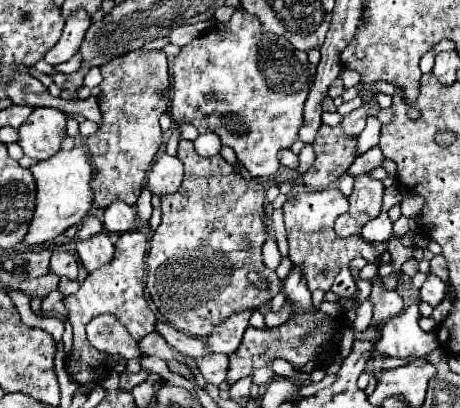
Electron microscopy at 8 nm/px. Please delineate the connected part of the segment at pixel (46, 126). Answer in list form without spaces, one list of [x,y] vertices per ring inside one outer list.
[[[36,107],[18,127],[18,135],[18,145],[26,157],[36,161],[48,159],[60,149],[60,143],[66,137],[66,115],[58,109]]]

